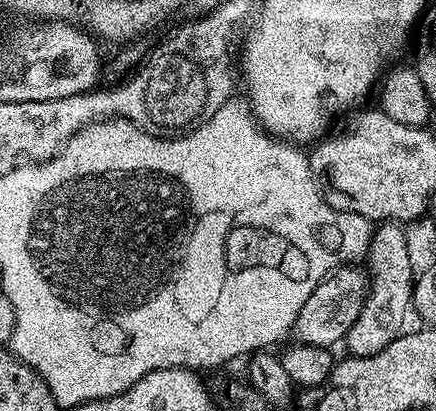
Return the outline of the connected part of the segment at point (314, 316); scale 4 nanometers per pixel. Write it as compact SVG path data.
M354 264L339 266L304 301L292 329L293 337L298 337L295 339L301 345L334 348L337 342L339 345L345 339L348 328L352 328L352 324L356 324L356 316L360 316L368 293L367 271L358 268Z

